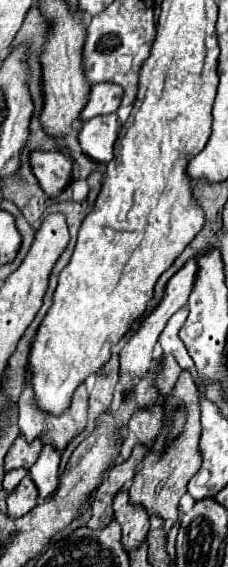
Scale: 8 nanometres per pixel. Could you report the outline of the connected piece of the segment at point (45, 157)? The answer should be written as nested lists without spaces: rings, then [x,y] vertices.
[[[31,151],[29,163],[49,197],[57,197],[71,181],[71,161],[61,151]]]

